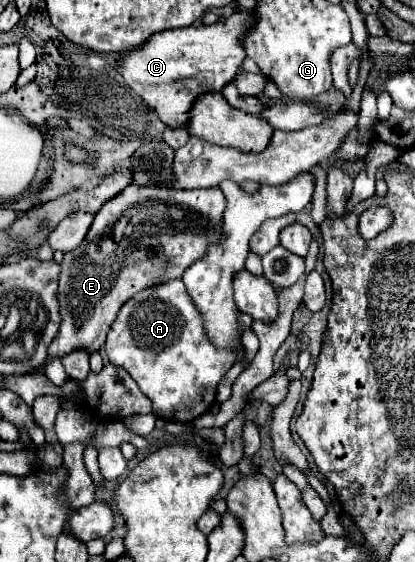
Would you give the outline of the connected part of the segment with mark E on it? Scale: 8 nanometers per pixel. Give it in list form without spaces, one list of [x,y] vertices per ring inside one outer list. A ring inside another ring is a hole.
[[[128,185],[122,193],[112,197],[102,205],[96,213],[94,223],[84,237],[84,241],[64,255],[62,271],[60,271],[60,313],[62,325],[58,337],[48,347],[48,359],[62,359],[72,351],[100,351],[106,335],[110,331],[112,321],[116,319],[120,307],[134,297],[138,291],[152,287],[156,283],[164,283],[170,279],[182,277],[186,267],[190,267],[196,259],[200,259],[208,245],[216,243],[222,233],[222,213],[226,207],[226,199],[218,187],[212,189],[190,189],[190,191],[176,191],[164,187],[138,187]],[[148,247],[158,253],[158,257],[146,259]]]

